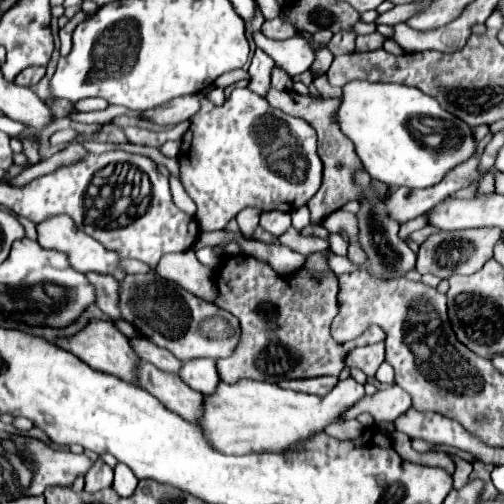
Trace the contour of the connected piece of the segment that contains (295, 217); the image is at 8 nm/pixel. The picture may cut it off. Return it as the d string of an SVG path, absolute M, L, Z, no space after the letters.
M306 206L296 208L296 210L292 212L292 226L294 226L296 230L302 230L302 228L308 226L308 224L310 224L310 212L308 212L308 208L306 208Z

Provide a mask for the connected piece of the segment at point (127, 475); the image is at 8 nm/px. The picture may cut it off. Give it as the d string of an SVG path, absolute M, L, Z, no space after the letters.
M118 464L114 468L114 490L120 496L130 496L138 486L138 478L134 478L134 472L126 464Z

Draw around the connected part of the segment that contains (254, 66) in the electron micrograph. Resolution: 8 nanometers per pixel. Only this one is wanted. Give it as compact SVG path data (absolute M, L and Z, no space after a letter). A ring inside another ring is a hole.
M256 48L248 74L250 74L250 82L248 88L260 96L266 96L270 90L270 70L274 68L272 58L268 58L268 54L264 54L260 48Z

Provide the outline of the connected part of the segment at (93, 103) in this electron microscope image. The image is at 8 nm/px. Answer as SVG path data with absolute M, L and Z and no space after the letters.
M86 98L86 100L80 100L76 102L76 112L92 112L92 110L104 110L108 108L106 100L100 100L100 98Z

